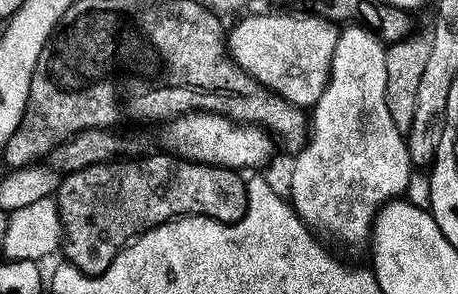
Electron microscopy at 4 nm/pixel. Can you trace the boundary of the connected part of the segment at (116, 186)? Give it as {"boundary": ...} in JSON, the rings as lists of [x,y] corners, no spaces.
{"boundary":[[[151,152],[141,158],[128,158],[117,162],[92,164],[88,168],[69,171],[61,179],[56,191],[56,201],[62,221],[62,245],[65,261],[80,272],[91,276],[102,274],[112,260],[134,239],[147,234],[152,228],[183,216],[202,214],[217,222],[239,222],[246,214],[248,196],[246,178],[228,166],[210,166],[207,162],[192,162],[173,153]]]}

